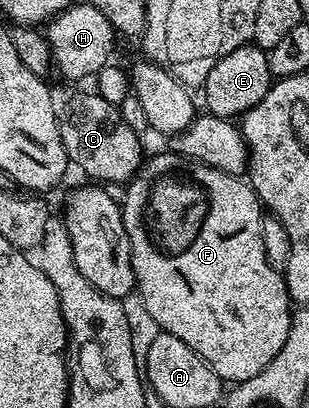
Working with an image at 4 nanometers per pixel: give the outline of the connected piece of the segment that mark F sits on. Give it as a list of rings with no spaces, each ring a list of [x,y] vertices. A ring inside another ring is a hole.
[[[176,153],[169,155],[153,155],[142,162],[137,174],[129,180],[124,188],[125,199],[120,200],[121,216],[127,229],[127,237],[131,247],[131,261],[133,262],[133,272],[137,278],[136,294],[141,294],[141,303],[145,306],[145,311],[158,324],[160,330],[171,333],[171,337],[179,337],[183,345],[191,345],[211,369],[229,385],[236,385],[255,377],[269,362],[283,349],[283,341],[287,341],[289,327],[293,324],[291,314],[291,300],[289,290],[285,288],[285,276],[269,264],[263,249],[263,208],[261,200],[257,198],[252,187],[241,175],[228,175],[219,169],[211,169],[202,163],[195,163],[191,159],[184,159]]]

